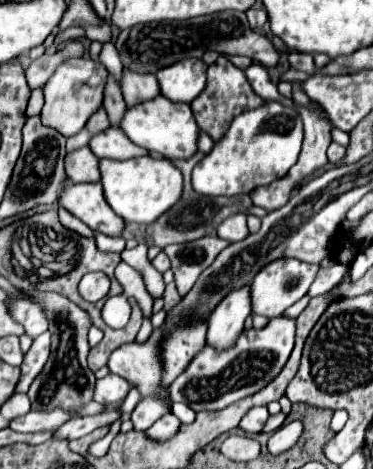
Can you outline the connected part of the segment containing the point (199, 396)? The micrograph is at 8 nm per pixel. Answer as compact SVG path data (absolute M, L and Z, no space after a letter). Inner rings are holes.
M276 317L270 323L256 331L244 331L236 345L224 353L214 353L212 347L204 345L204 349L192 359L188 369L170 385L170 399L186 403L196 413L198 411L218 411L224 409L244 397L250 397L264 389L268 381L282 371L286 365L290 351L294 347L294 319Z

